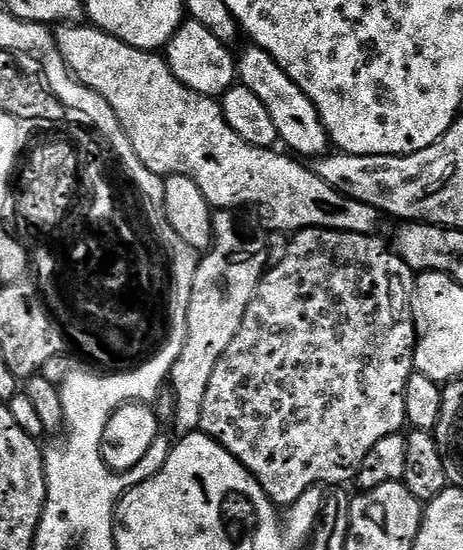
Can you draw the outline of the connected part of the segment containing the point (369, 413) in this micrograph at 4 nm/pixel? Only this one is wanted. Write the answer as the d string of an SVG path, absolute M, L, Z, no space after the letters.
M301 229L289 240L286 259L275 262L261 277L260 286L246 307L242 327L238 327L238 335L234 335L234 343L226 347L222 359L218 359L214 367L214 375L210 375L199 432L214 439L230 451L234 459L241 461L277 507L294 504L313 487L347 486L347 481L355 478L362 459L370 455L370 447L374 447L378 439L386 439L386 435L394 435L405 428L406 383L414 372L418 336L414 308L417 274L396 254L395 248L388 246L387 249L378 238L370 233L347 233L337 229Z

